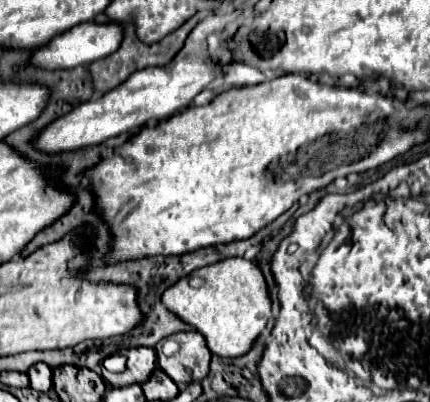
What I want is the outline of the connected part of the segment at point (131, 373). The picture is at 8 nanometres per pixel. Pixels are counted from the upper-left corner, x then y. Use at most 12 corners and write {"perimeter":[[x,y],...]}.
{"perimeter":[[153,348],[121,350],[127,370],[121,374],[103,368],[113,386],[143,384],[155,370]]}

